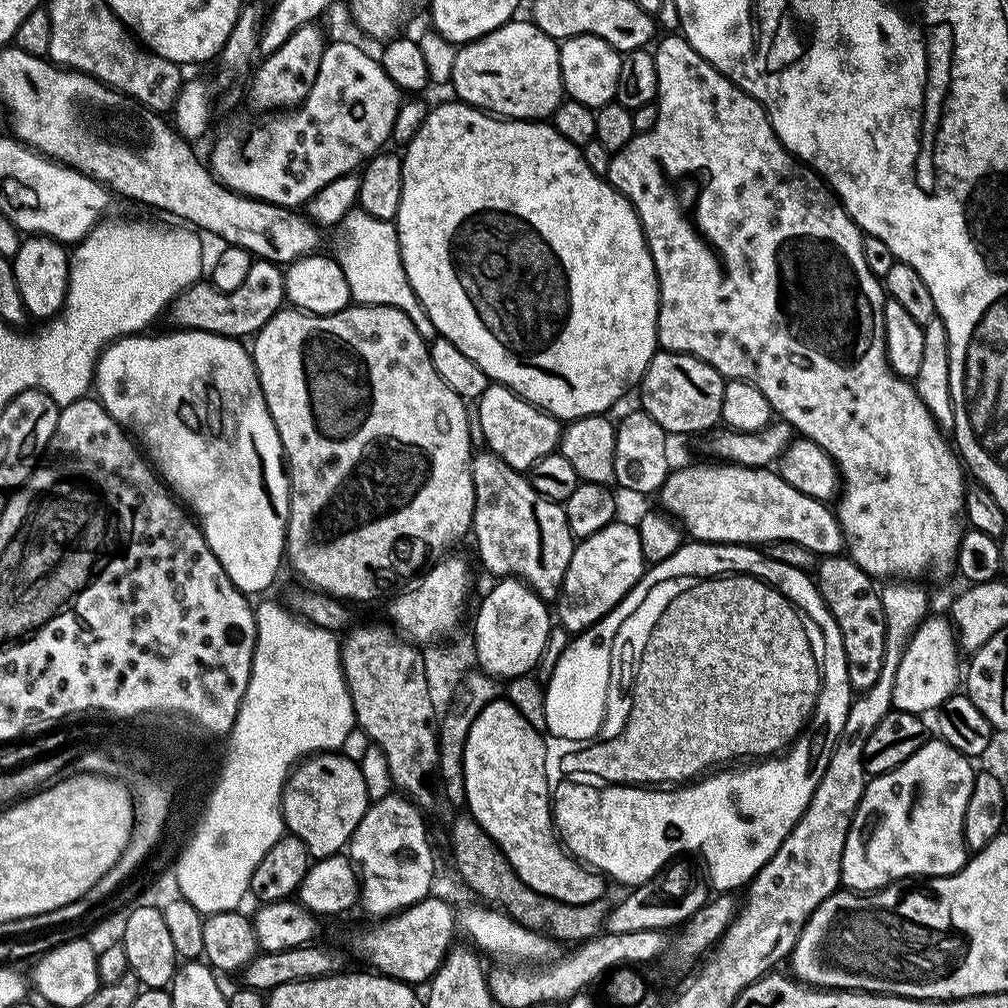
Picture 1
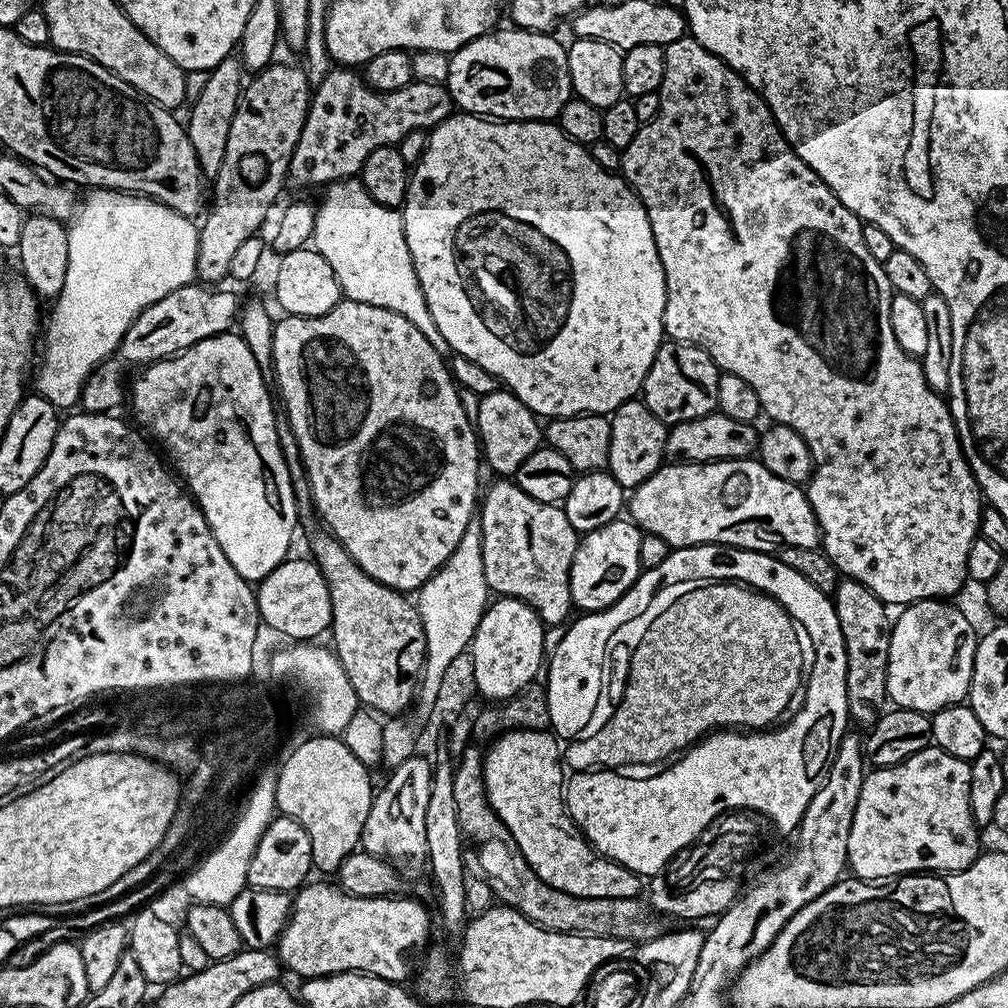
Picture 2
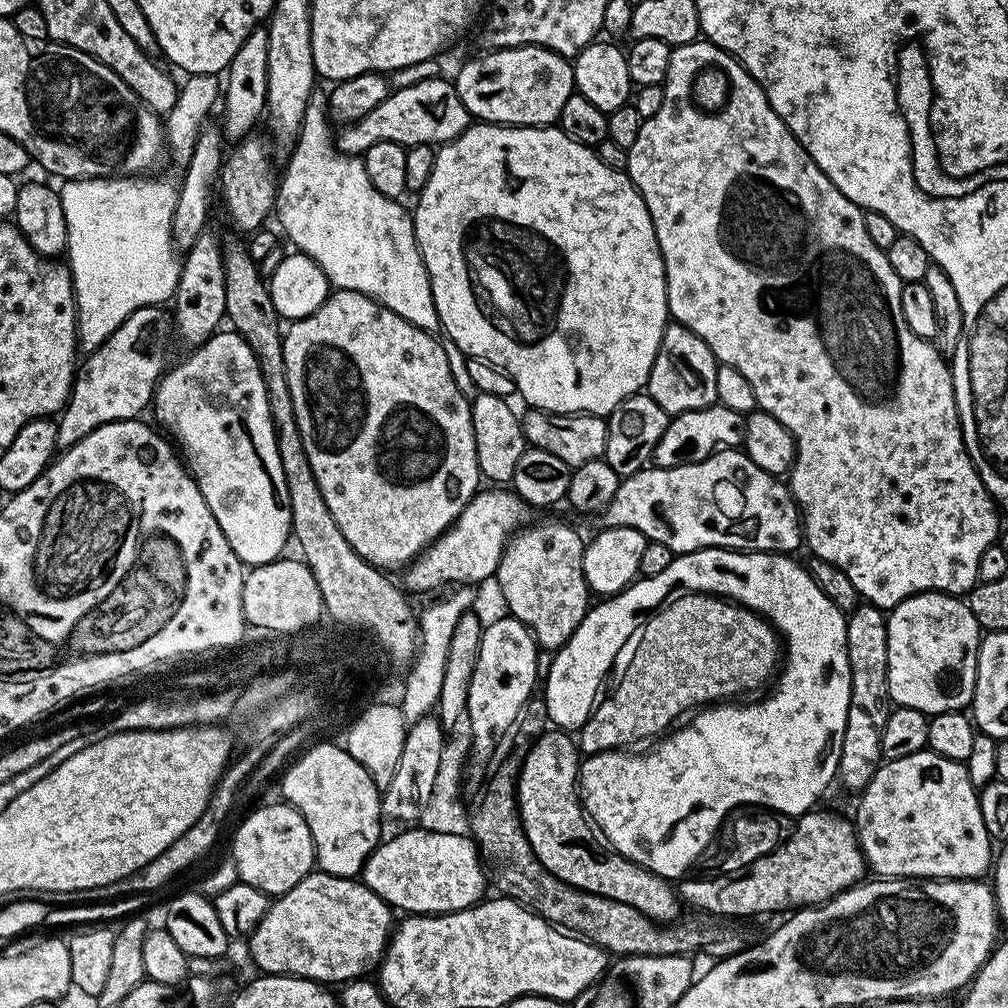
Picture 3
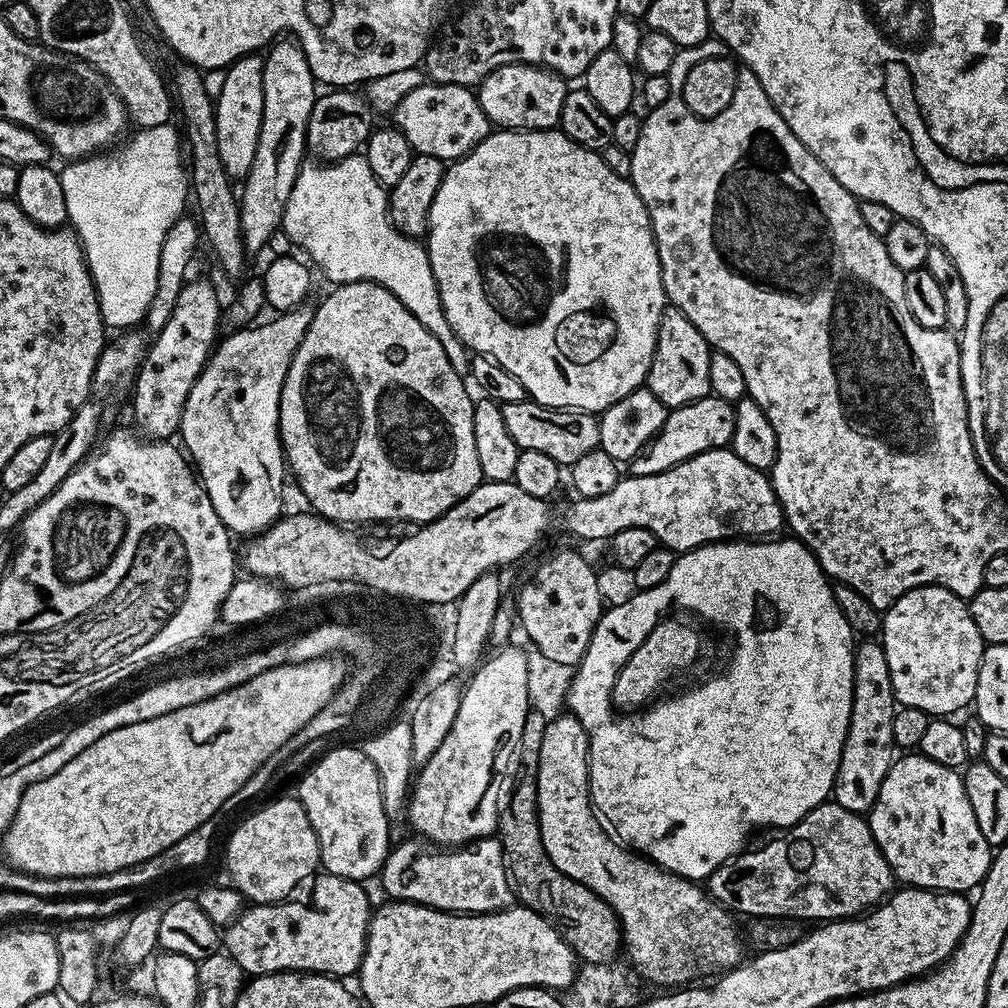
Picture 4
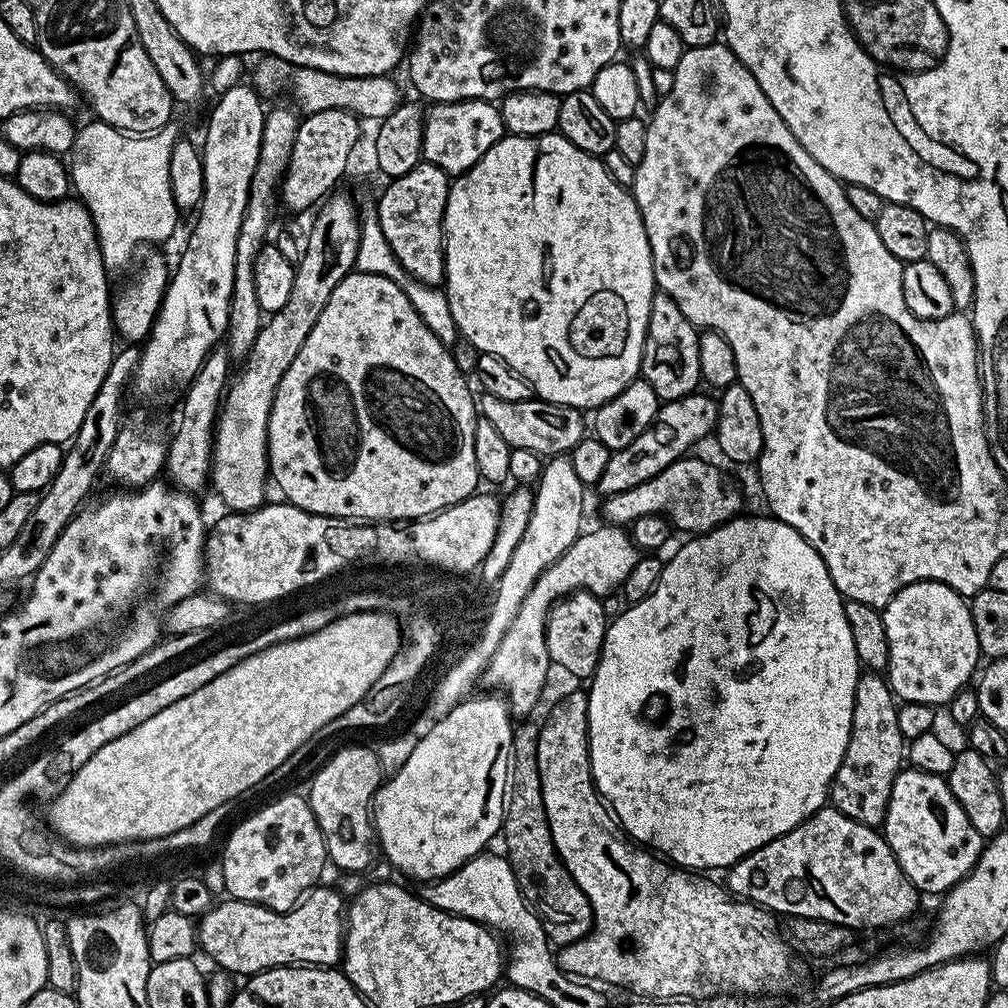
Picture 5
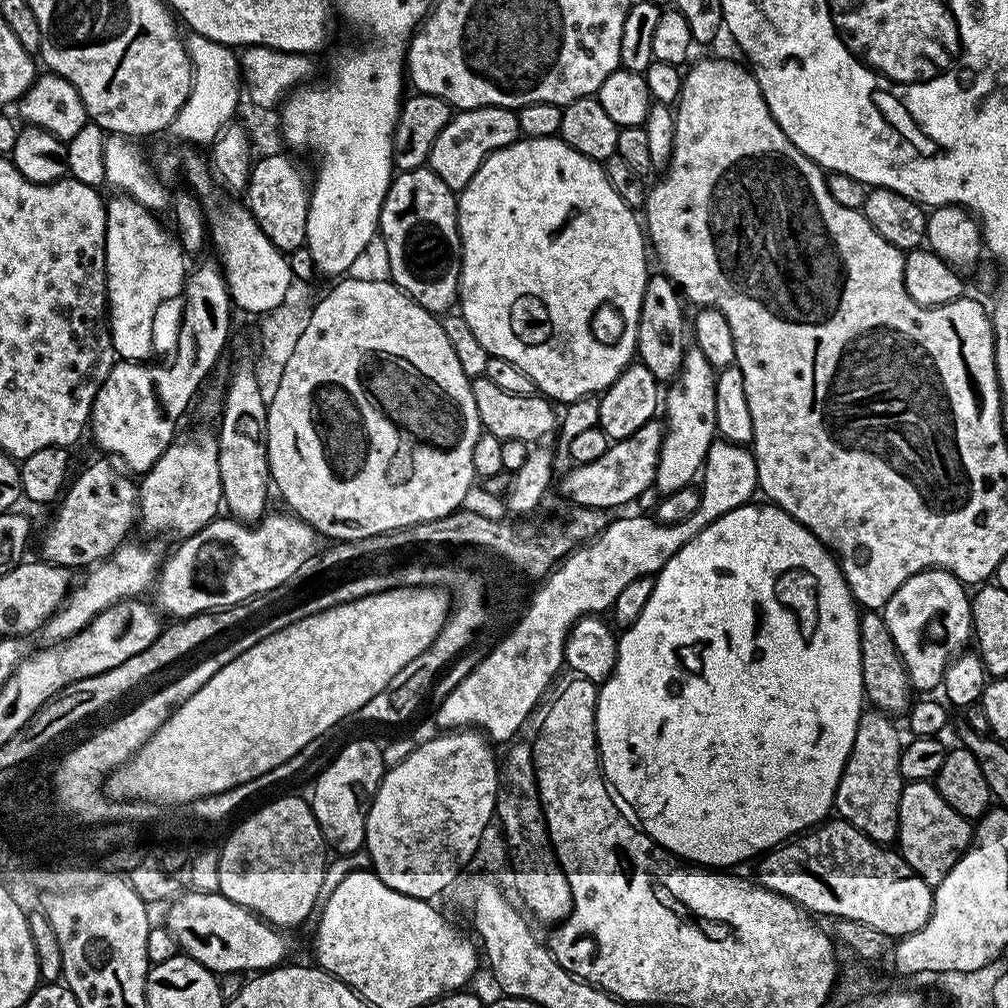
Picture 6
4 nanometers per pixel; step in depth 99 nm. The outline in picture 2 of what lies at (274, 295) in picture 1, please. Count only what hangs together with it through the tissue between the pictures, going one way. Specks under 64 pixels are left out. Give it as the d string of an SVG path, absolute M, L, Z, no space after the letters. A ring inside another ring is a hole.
M193 282L186 286L178 286L178 290L170 290L166 298L158 298L146 310L142 310L134 318L130 330L122 338L118 349L118 357L124 364L140 364L147 366L157 360L166 360L178 352L184 352L190 346L202 342L211 336L227 333L228 328L237 323L241 301L236 301L232 292L219 292L216 286L205 286Z

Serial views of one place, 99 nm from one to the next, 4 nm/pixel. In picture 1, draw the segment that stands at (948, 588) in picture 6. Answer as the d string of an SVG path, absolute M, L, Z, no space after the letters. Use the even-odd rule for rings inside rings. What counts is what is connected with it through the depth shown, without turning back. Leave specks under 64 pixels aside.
M935 614L929 615L914 630L910 642L904 647L902 658L898 662L898 674L894 678L894 694L892 703L897 712L915 712L917 714L931 713L939 709L941 704L947 702L957 691L956 683L962 680L962 660L958 651L958 637L953 629L951 619Z

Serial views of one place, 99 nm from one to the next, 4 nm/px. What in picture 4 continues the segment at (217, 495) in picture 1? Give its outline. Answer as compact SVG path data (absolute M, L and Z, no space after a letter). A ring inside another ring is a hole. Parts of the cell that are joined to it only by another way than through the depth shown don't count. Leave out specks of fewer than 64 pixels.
M305 302L289 312L273 315L269 324L257 323L241 328L239 332L227 333L215 345L184 403L178 429L179 439L184 439L183 447L198 473L198 479L229 533L259 534L282 515L280 507L284 500L280 495L284 492L286 461L280 446L280 395L294 354L315 313L315 307Z

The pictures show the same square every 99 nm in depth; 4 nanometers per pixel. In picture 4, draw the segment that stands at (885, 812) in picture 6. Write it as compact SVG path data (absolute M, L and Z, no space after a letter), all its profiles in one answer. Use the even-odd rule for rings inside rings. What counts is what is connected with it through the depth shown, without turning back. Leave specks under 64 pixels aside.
M864 638L855 645L852 653L854 682L852 683L852 713L848 733L842 746L840 765L836 768L834 785L835 803L857 814L872 811L878 798L878 790L892 769L894 759L894 726L892 719L898 707L894 686L890 678L890 662L886 662L886 650L876 638Z

